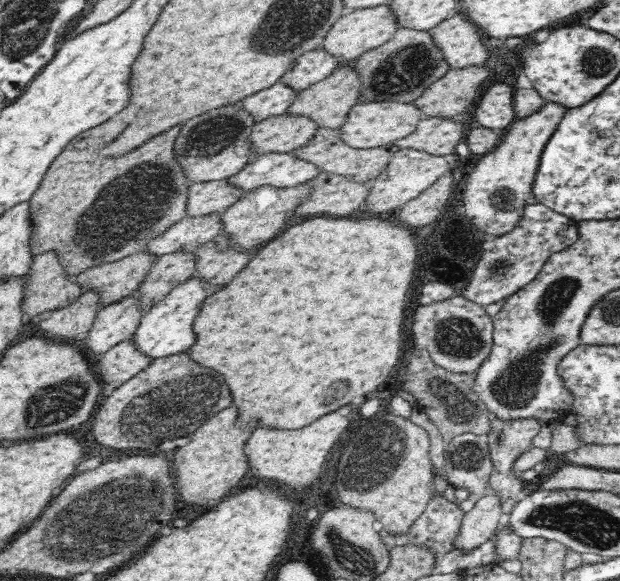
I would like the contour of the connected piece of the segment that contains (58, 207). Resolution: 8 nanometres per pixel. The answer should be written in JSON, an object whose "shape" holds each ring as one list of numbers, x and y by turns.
{"shape":[[131,103,125,111,117,113,113,119,81,133,81,137,75,137,56,157,41,185,30,198,35,205,33,207,35,255,45,250,59,250,63,266,71,274,79,275,92,265,117,261,139,250,147,250,153,239,160,237,166,229,188,214,189,189,193,181,187,177,188,173,184,163,179,160,175,145,175,141,178,140,177,132,183,129,183,125,181,127,173,125,171,129,151,137,143,145,134,147,129,153,125,152,118,156,103,155,103,149,109,147,133,123,139,109,141,109,139,103]]}

